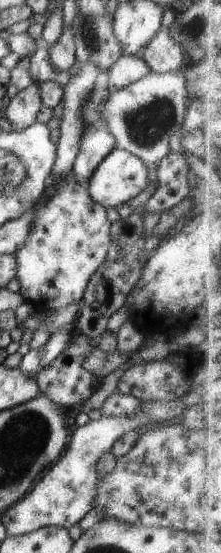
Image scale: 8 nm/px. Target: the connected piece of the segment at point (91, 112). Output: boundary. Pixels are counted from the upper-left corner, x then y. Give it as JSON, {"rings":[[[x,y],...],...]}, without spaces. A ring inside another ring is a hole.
{"rings":[[[93,87],[82,101],[82,132],[77,155],[70,167],[79,183],[86,183],[97,164],[115,147],[115,139],[99,113],[100,104],[110,96],[110,92],[107,88]]]}

